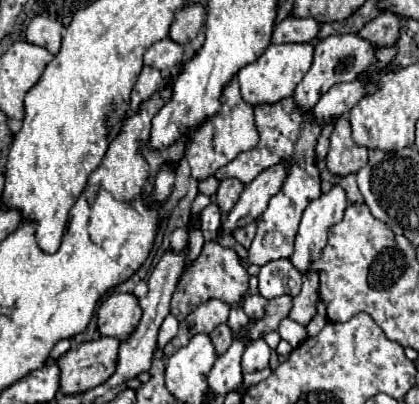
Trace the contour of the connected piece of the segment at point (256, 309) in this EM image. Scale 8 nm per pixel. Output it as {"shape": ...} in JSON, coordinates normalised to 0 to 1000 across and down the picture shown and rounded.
{"shape":[[[585,730],[580,750],[575,750],[575,760],[594,780],[594,790],[623,785],[623,775],[632,775],[632,755],[637,755],[637,740],[623,730]]]}

